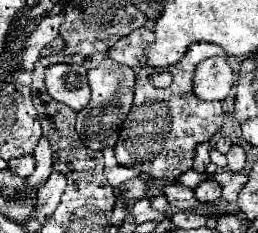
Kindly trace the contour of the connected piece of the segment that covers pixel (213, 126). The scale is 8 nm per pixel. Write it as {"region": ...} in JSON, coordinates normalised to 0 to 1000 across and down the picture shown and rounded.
{"region":[[[543,116],[519,142],[473,159],[426,219],[434,253],[481,279],[504,279],[535,322],[519,442],[473,536],[473,571],[442,622],[442,657],[450,657],[450,682],[481,717],[535,725],[543,742],[574,742],[605,768],[674,777],[690,751],[744,725],[760,622],[783,605],[814,605],[860,545],[860,511],[868,511],[860,442],[767,425],[752,408],[744,339],[752,339],[760,279],[775,262],[829,236],[876,236],[876,227],[845,210],[845,193],[791,185],[791,176],[736,193],[736,219],[721,227],[721,245],[690,262],[682,279],[667,279],[667,330],[674,330],[667,365],[643,382],[612,382],[581,365],[574,348],[578,322],[597,309],[593,292],[566,279],[574,193],[581,193],[581,124]]]}

